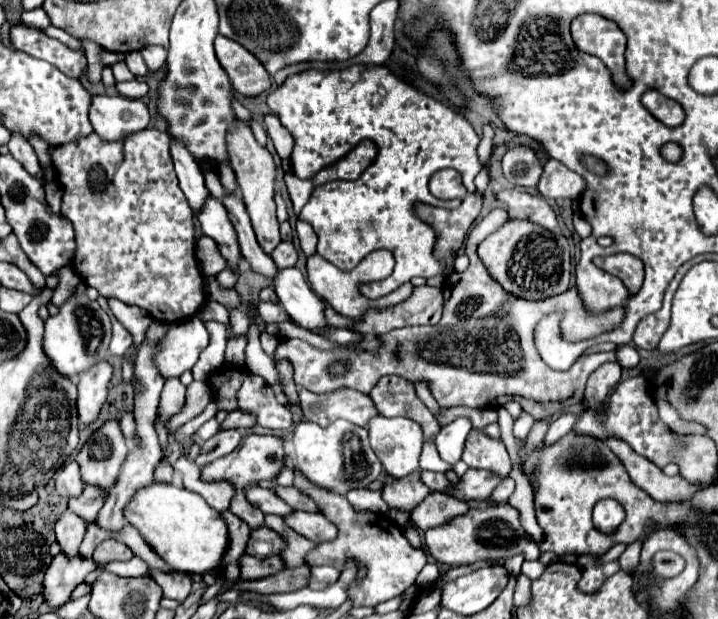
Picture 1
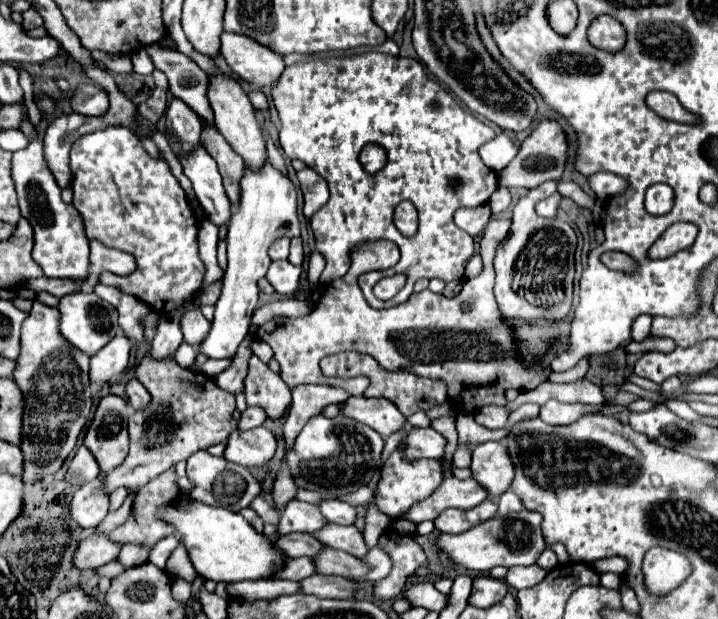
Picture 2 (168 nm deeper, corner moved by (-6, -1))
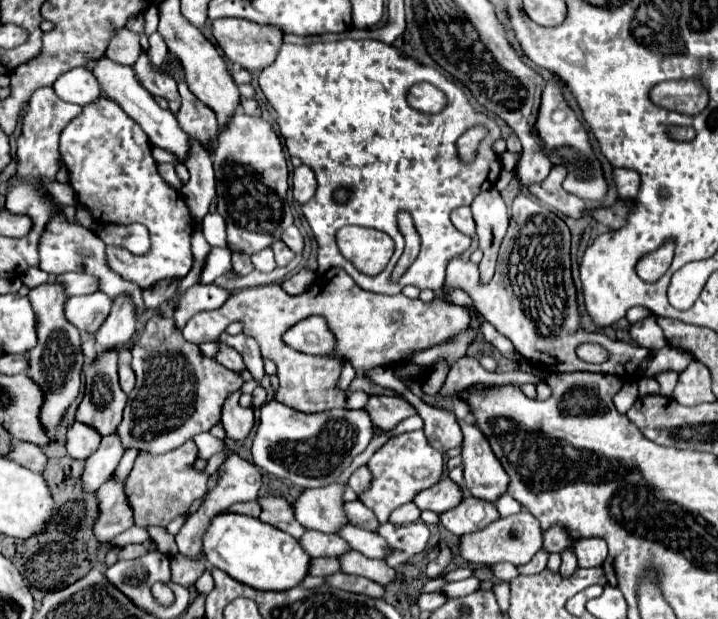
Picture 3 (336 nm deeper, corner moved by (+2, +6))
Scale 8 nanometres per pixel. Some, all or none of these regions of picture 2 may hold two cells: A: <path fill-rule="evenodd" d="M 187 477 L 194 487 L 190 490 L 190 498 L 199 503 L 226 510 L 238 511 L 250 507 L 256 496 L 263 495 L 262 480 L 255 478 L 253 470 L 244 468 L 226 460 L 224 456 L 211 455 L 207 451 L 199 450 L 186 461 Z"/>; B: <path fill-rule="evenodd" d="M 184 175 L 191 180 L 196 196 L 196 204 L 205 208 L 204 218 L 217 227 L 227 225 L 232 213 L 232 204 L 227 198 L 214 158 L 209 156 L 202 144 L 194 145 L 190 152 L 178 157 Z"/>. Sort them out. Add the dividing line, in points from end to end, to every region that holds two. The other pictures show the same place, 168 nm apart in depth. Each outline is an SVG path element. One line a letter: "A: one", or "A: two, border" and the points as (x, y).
A: one
B: one

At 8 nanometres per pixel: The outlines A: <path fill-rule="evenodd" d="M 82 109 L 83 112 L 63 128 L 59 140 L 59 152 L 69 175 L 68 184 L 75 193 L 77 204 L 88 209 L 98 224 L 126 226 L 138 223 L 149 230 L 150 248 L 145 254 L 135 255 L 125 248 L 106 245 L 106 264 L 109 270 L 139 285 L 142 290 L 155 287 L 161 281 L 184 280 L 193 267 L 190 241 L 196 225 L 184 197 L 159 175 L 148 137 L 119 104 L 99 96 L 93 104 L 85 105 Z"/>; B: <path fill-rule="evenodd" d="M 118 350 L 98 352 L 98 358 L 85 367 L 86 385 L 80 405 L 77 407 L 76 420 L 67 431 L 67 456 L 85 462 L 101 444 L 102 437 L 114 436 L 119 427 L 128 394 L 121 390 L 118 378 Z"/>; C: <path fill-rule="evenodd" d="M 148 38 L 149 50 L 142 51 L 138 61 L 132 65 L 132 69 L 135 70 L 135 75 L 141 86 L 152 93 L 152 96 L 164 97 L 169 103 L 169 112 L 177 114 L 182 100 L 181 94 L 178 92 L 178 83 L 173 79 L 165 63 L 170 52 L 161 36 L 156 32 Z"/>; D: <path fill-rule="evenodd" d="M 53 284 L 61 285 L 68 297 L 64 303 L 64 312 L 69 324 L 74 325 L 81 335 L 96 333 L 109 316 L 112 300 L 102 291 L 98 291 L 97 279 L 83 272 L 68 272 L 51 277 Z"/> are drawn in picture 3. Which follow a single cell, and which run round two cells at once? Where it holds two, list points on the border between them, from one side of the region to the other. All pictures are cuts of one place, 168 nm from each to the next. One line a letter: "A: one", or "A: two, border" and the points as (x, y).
A: one
B: two, border (76, 420), (87, 424), (101, 437)
C: two, border (146, 52), (148, 62), (151, 65), (165, 67)
D: two, border (97, 291), (74, 295), (68, 298)

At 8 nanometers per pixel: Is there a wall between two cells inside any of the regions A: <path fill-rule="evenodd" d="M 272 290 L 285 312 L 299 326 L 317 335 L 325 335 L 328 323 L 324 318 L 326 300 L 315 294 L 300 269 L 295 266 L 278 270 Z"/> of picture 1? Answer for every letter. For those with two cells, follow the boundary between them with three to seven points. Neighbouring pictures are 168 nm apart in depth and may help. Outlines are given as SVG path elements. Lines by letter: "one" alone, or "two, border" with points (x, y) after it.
A: one

